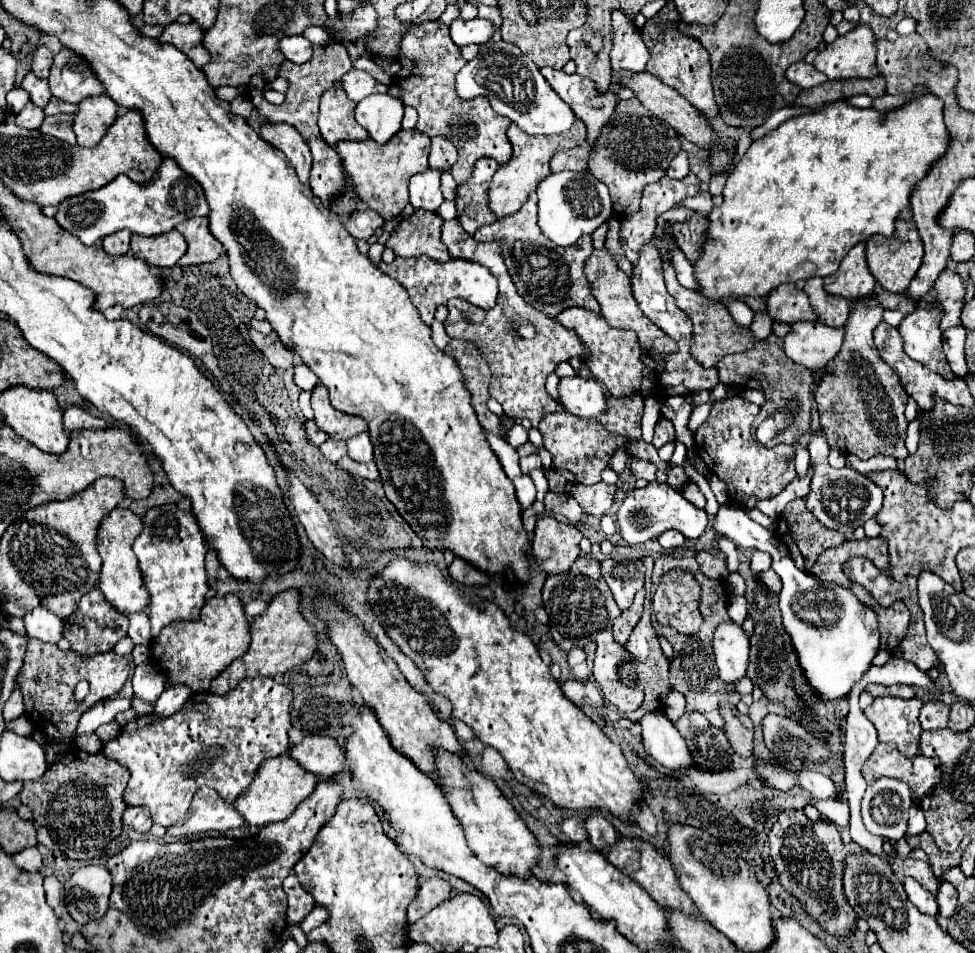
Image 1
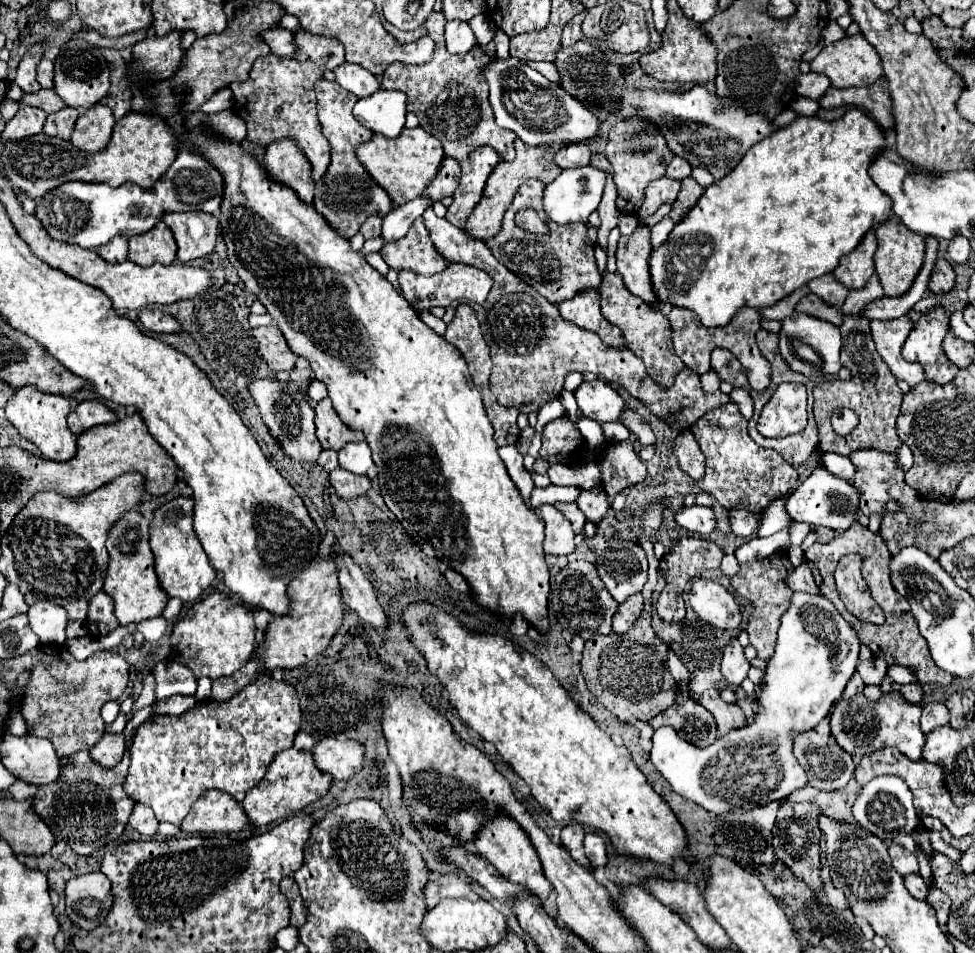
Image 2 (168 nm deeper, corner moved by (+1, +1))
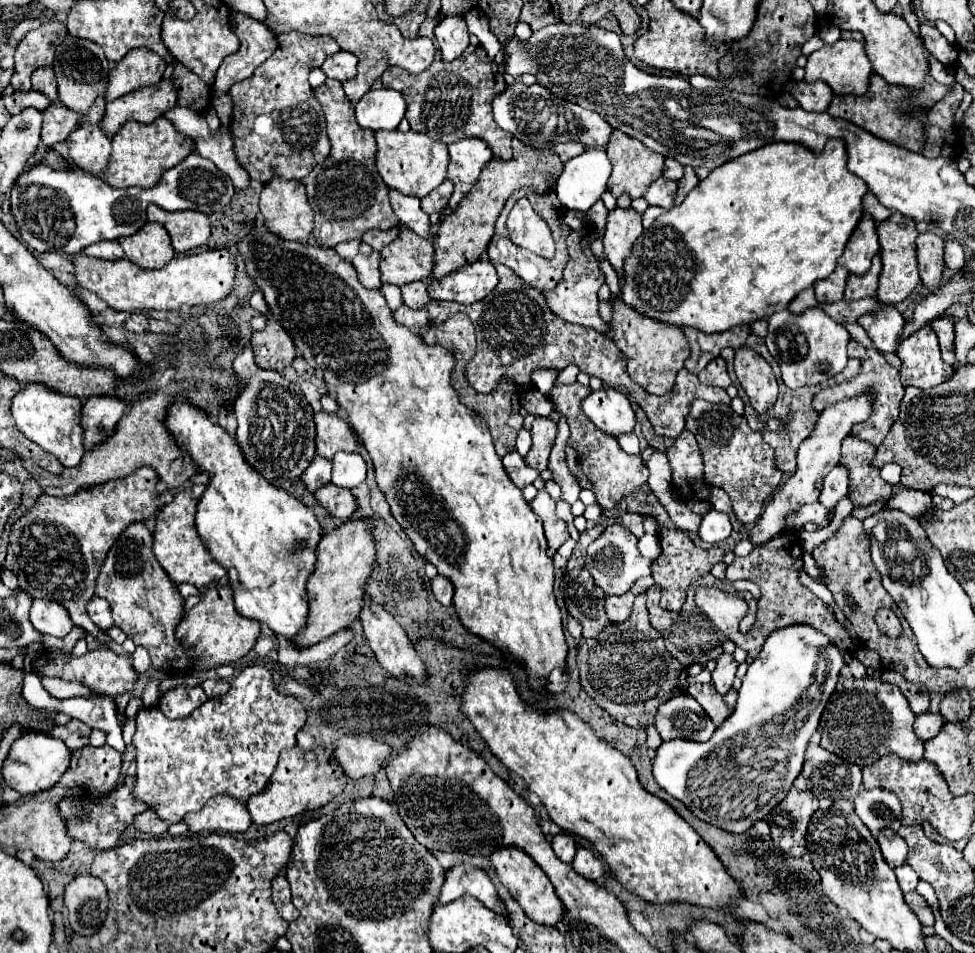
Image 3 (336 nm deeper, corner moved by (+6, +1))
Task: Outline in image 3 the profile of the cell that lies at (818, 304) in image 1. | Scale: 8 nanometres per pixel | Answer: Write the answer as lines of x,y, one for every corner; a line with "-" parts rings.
837,266
829,278
823,278
821,282
815,282
815,296
819,302
839,302
843,300
843,290
847,282
847,270
843,266

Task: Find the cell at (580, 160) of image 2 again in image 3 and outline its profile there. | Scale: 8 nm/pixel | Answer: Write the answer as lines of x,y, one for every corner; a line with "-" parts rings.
567,142
567,144
557,144
553,146
553,150
557,152
557,156
561,158
561,162
567,162
571,158
575,158
577,154
581,154
585,148
579,142

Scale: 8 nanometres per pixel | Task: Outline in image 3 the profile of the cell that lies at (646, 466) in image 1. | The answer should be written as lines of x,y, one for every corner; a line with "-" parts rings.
569,384
569,386
553,386
551,390
551,400
557,404
557,408
567,416
569,428
571,428
571,438
567,444
567,464
569,470
579,478
579,486
581,488
589,488
595,496
597,502
603,510
611,510
623,496
639,490
647,478
649,478
649,470
643,464
641,456
631,456
627,454
615,436
605,434
603,430
599,430
581,410
581,398
585,398
585,394
589,394
591,388
585,388
581,384

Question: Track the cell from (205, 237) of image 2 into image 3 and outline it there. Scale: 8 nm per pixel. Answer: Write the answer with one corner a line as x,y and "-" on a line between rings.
149,206
149,222
159,222
171,236
175,252
183,254
197,246
203,246
211,236
209,218
203,212
167,212
159,206

